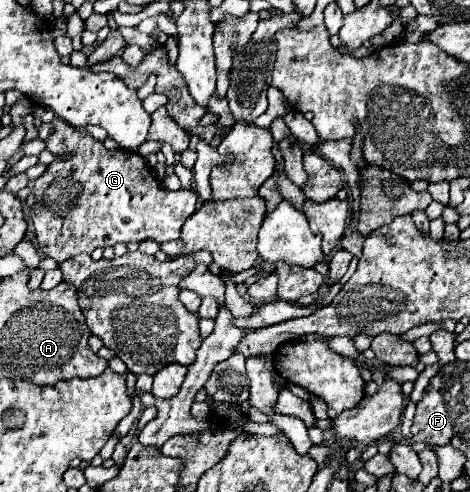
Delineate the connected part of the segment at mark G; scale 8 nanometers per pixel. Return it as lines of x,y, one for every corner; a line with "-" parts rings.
54,118
54,120
48,122
48,124
42,124
40,130
38,130
38,138
46,144
46,148
48,148
52,154
56,154
56,160
46,168
46,172
44,172
40,178
28,182
30,196
28,196
28,200
26,200
26,206
28,206
28,218
30,218
32,226
34,226
34,234
36,234
38,246
42,248
42,252
44,252
46,256
54,258
56,262
64,262
64,260
68,260
68,258
72,258
72,256
76,256
76,254
92,254
94,248
106,248
106,246
114,246
114,244
118,244
118,242
128,244
128,242
142,242
142,240
148,240
148,238
152,238
152,240
156,240
156,242
176,240
176,238
180,236
180,228
182,228
182,224
186,222
186,218
196,212
198,194
196,194
194,190
176,190
176,192
172,192
172,190
162,188
160,182
158,182
156,176
154,176
154,170
150,168
150,164
148,164
138,152
128,152
128,150
122,150
122,148
120,148
120,150
108,150
102,142
94,140
88,132
82,132
82,136
80,136
80,140
78,140
78,130
76,130
76,128
68,128
68,124
64,124
64,120
60,120
60,118

